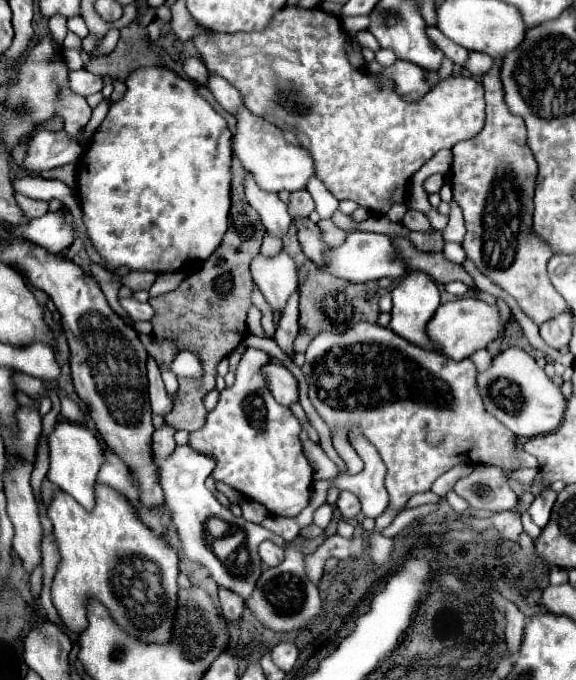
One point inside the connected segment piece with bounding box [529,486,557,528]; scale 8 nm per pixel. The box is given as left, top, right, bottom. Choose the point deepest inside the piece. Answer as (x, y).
(540, 508)

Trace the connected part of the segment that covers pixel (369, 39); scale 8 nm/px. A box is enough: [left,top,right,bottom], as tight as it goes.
[355,30,381,52]

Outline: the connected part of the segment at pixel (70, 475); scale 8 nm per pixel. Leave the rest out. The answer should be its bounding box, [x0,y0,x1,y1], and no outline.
[47,420,103,510]

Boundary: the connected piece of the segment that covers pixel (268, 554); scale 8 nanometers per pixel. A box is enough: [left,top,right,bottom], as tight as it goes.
[259,540,283,566]

